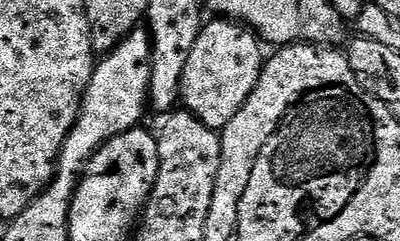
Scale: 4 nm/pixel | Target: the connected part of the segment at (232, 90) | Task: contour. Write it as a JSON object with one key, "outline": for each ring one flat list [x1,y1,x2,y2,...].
{"outline":[[228,19,209,20,202,24,199,39,195,39,195,47,191,47,181,80,180,104,195,115,199,123,220,131,239,115,243,103,247,103,251,91,255,91,263,68,263,45,247,25]]}

